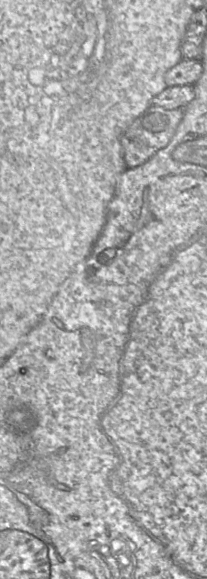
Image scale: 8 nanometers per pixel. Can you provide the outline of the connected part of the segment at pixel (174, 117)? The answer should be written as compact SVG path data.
M151 105L121 136L123 156L128 168L144 164L173 138L183 119L184 109Z

